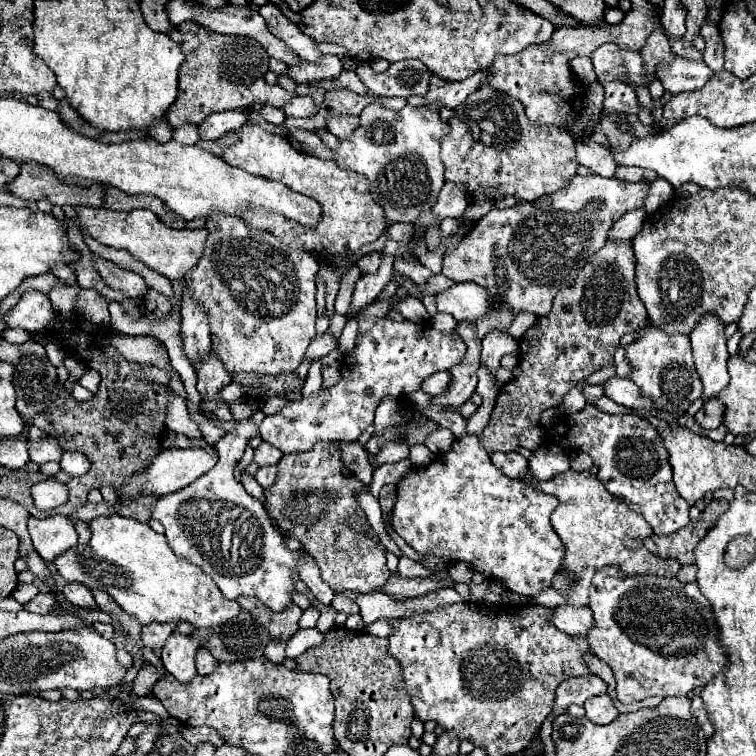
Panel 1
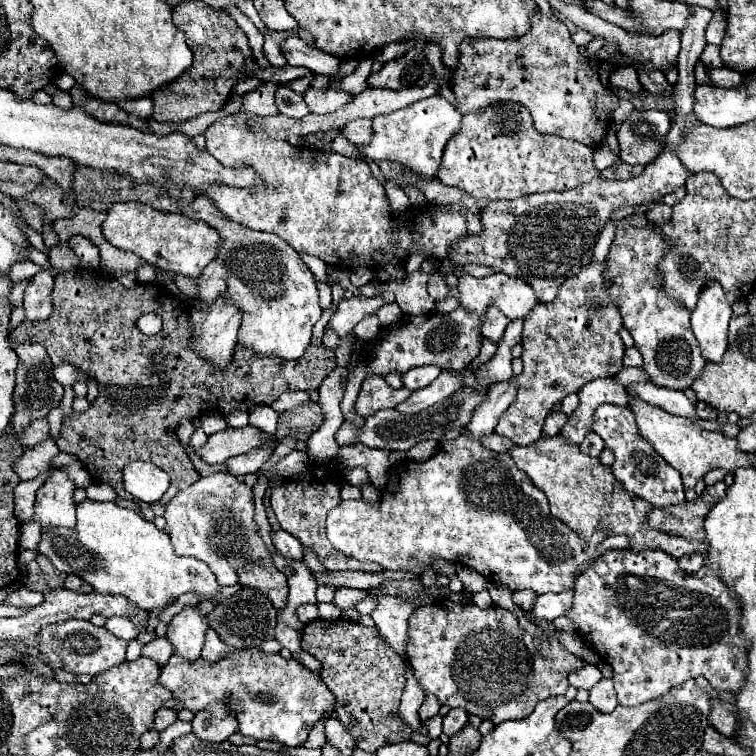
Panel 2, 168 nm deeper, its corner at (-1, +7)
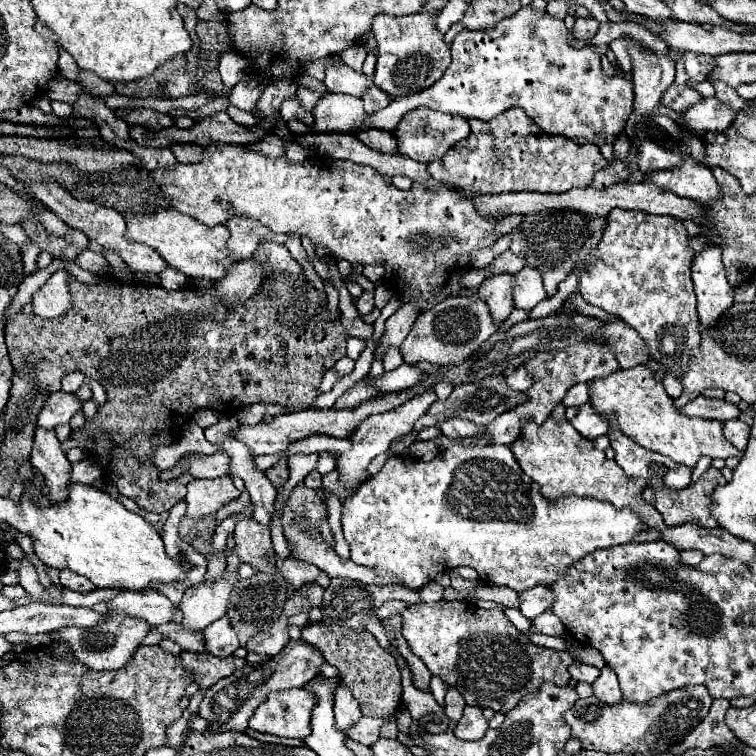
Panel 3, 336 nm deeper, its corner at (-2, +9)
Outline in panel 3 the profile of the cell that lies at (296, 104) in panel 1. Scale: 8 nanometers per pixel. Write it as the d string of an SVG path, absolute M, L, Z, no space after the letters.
M347 94L321 96L319 104L313 110L315 130L317 132L357 132L365 130L369 114L363 108L361 98L351 98Z

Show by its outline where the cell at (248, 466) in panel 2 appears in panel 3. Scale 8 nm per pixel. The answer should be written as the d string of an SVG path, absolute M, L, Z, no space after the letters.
M215 452L211 456L191 454L189 458L185 458L183 472L191 474L193 478L219 478L227 474L227 466L229 466L229 458L223 452Z

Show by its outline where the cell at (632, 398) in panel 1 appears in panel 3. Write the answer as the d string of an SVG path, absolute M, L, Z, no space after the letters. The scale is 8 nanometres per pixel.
M699 396L693 402L685 404L681 408L683 414L693 416L693 418L713 418L713 420L733 420L739 418L739 408L727 400L717 400L717 398L705 398Z

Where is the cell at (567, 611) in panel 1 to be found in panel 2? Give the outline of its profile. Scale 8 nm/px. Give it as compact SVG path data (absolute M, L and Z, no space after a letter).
M566 590L562 594L542 594L542 596L536 598L532 614L536 618L554 620L558 616L564 616L572 608L572 600L574 600L572 590Z

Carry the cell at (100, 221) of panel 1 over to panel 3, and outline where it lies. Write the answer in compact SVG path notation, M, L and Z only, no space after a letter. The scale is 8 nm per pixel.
M167 208L167 210L159 210L155 214L125 214L125 222L127 222L127 240L133 242L141 242L151 246L153 250L157 250L165 262L173 268L177 268L179 272L183 272L189 278L201 280L221 280L227 270L231 268L231 252L227 250L227 240L229 240L229 230L223 224L217 226L205 226L199 220L179 214L175 208Z

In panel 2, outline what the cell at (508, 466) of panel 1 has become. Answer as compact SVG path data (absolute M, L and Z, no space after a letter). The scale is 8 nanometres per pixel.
M490 434L490 436L486 436L482 444L484 444L486 448L490 448L490 450L498 452L498 454L504 454L504 452L510 452L510 450L514 448L514 442L512 442L512 440L506 440L506 438L498 436L498 434Z

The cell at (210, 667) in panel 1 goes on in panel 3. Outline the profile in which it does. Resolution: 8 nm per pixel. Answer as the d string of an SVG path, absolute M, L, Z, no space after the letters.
M223 616L215 620L207 630L203 630L205 642L207 642L207 652L213 656L231 656L239 648L239 638L237 632L231 628L229 618Z

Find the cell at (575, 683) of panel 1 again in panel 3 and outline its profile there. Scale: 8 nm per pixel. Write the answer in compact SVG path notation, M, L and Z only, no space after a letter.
M573 662L573 664L569 666L569 674L571 674L571 678L573 678L575 682L589 682L589 684L593 684L593 682L599 678L601 670L595 668L595 666L583 664L583 662Z

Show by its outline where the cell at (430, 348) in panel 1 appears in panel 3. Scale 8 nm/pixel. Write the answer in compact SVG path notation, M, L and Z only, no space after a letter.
M449 296L439 302L433 310L419 314L413 330L401 344L401 354L407 364L417 362L433 362L433 364L461 364L465 362L491 334L499 330L499 322L495 324L489 314L487 304L479 296Z

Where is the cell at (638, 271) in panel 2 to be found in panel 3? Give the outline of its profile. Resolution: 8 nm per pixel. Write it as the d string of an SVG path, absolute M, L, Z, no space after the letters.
M611 210L607 216L607 226L595 250L595 260L583 270L579 278L579 292L591 304L607 314L619 316L629 326L633 326L651 350L651 358L665 366L667 372L683 374L687 372L691 350L699 346L699 322L695 308L695 292L691 282L691 260L693 250L689 246L689 234L681 220L671 216L643 214L641 210Z

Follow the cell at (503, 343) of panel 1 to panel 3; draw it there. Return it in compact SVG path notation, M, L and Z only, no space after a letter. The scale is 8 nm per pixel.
M495 274L489 276L481 286L477 296L487 302L491 314L497 322L505 322L515 308L513 304L513 274Z

